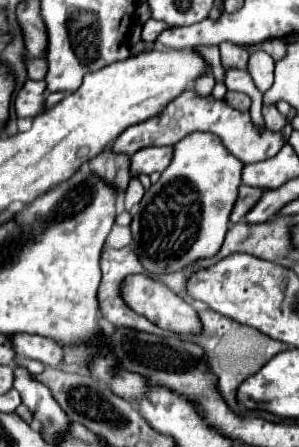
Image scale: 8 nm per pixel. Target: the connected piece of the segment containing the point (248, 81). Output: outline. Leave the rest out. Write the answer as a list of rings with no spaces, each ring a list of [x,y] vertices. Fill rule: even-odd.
[[[226,70],[226,88],[248,94],[252,98],[250,116],[252,116],[254,126],[256,128],[266,128],[264,118],[262,118],[262,92],[256,88],[250,74],[244,72],[244,70]]]

